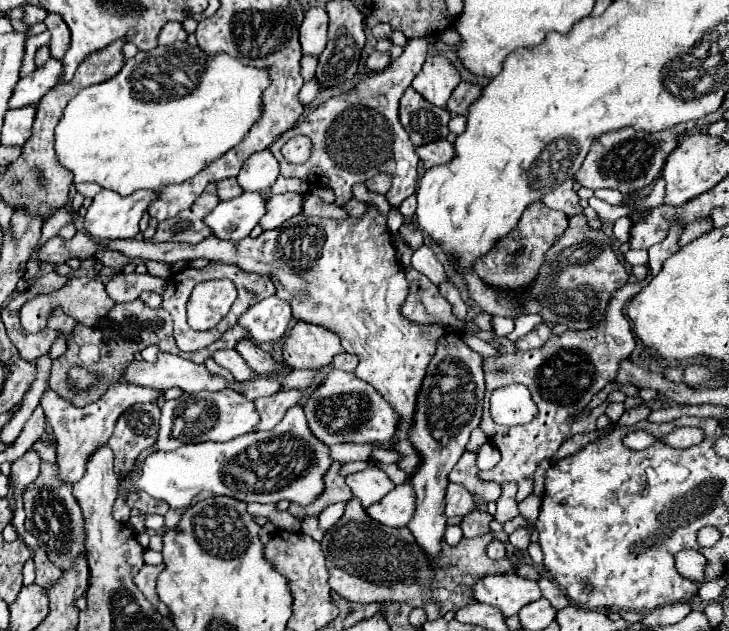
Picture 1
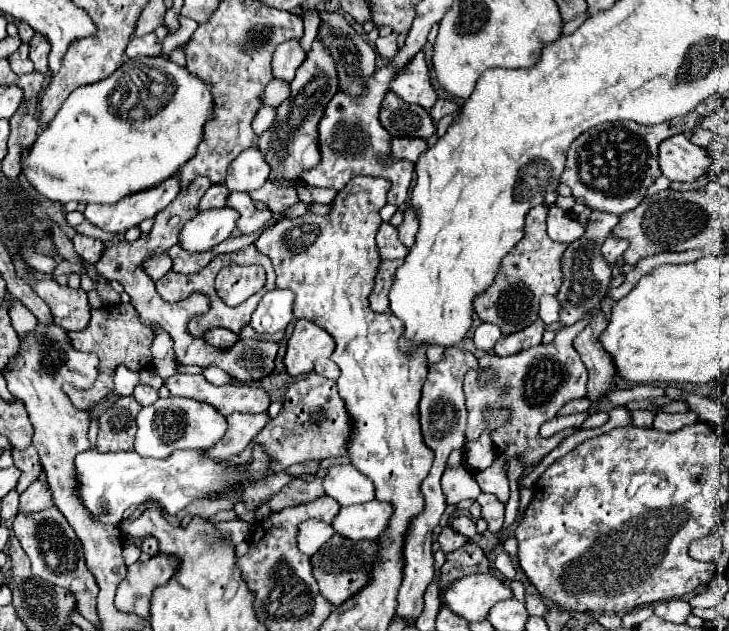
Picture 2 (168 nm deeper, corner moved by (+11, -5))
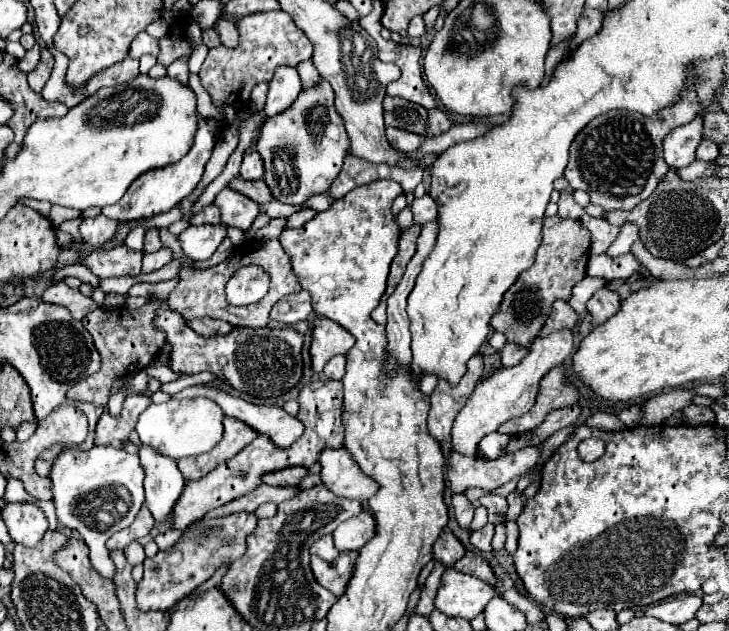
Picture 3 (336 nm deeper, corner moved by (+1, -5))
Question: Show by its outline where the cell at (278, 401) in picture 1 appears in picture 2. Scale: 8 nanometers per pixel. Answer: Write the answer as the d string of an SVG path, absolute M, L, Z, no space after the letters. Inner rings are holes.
M265 411L265 413L231 413L227 417L229 429L217 445L207 449L209 457L229 459L229 457L241 453L241 449L245 449L245 445L249 445L249 441L253 441L253 437L257 437L257 433L261 433L263 425L269 423L269 419L271 419L269 411Z

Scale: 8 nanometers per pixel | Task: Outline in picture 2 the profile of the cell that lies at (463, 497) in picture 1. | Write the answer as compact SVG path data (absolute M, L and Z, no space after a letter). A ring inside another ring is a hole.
M459 515L459 517L453 517L451 519L451 527L457 531L457 533L461 533L461 535L465 535L465 537L475 537L475 521L473 519L469 519L469 517L465 517L465 515Z

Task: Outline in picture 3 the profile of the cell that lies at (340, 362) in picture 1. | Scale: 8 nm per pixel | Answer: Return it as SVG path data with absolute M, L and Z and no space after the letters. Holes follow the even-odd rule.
M343 355L333 357L333 359L325 365L325 369L323 369L323 375L325 375L327 379L341 379L343 373L345 373L345 357L343 357Z

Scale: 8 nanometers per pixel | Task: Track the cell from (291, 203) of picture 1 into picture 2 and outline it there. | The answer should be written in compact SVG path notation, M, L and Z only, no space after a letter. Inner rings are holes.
M231 193L229 199L227 199L227 205L239 211L241 217L237 221L237 229L241 233L245 233L245 235L259 231L273 217L273 213L269 209L265 209L265 211L257 209L255 203L253 203L253 199L249 197L249 193Z

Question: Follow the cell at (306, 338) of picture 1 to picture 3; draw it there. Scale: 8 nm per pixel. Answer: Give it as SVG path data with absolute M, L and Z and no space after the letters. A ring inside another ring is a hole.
M315 317L313 343L311 343L313 371L321 373L325 363L331 357L347 355L353 345L355 345L353 335L347 329L343 329L339 323L335 323L327 317Z

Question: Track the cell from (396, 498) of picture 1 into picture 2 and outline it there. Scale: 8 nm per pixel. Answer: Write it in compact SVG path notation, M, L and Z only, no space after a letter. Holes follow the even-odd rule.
M375 499L363 505L343 507L331 525L347 539L377 539L389 523L391 515L393 507Z

